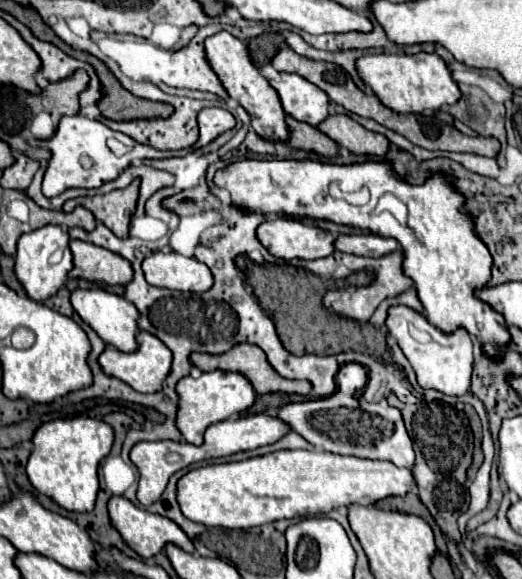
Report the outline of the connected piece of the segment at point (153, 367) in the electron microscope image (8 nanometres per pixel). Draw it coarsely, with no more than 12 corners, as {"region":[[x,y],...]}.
{"region":[[138,332],[136,352],[108,346],[98,356],[106,376],[138,392],[158,392],[172,354]]}

